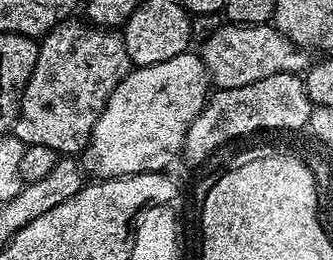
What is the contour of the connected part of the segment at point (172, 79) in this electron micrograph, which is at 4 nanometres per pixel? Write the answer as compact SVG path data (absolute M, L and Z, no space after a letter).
M188 51L165 59L165 63L153 63L132 68L127 76L117 83L109 95L107 105L101 111L97 123L91 132L91 165L99 172L100 178L128 177L134 173L158 173L170 170L175 156L183 152L183 143L193 119L203 110L209 96L209 78L202 56L198 52Z

